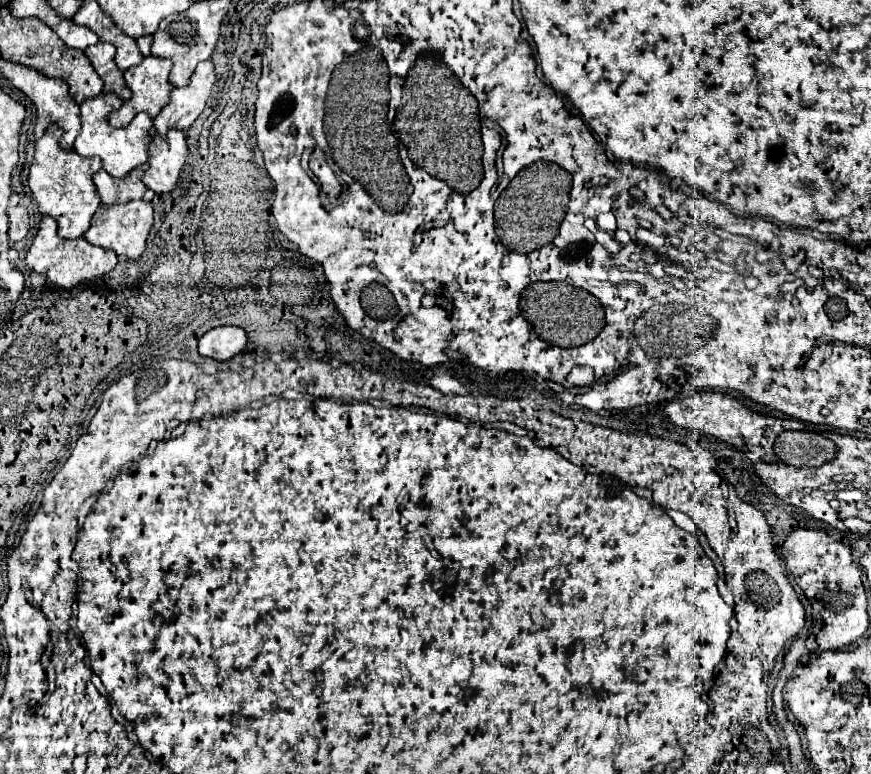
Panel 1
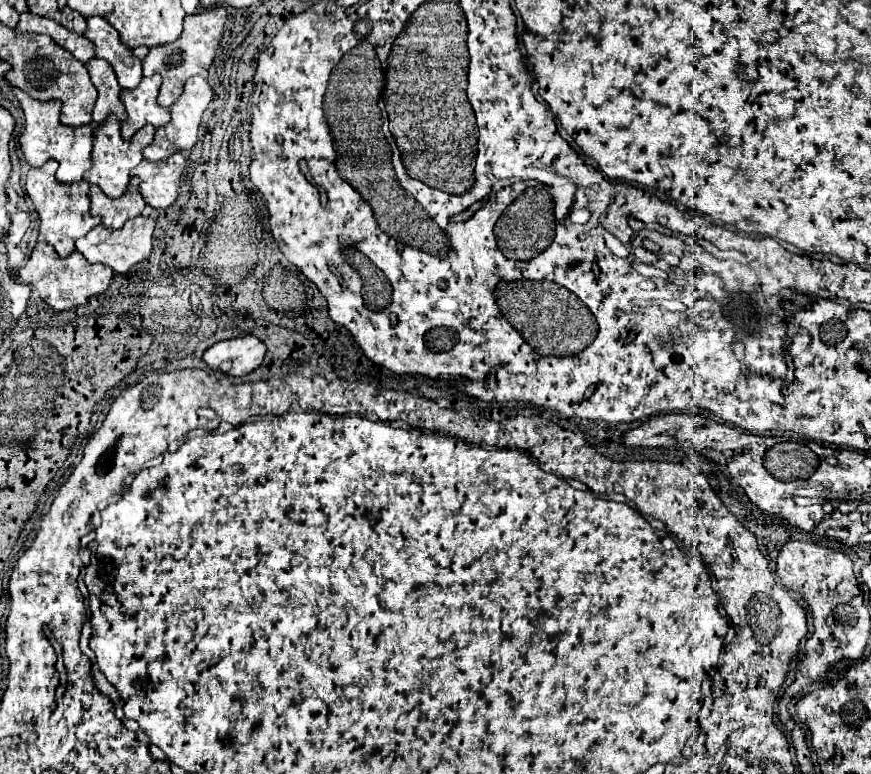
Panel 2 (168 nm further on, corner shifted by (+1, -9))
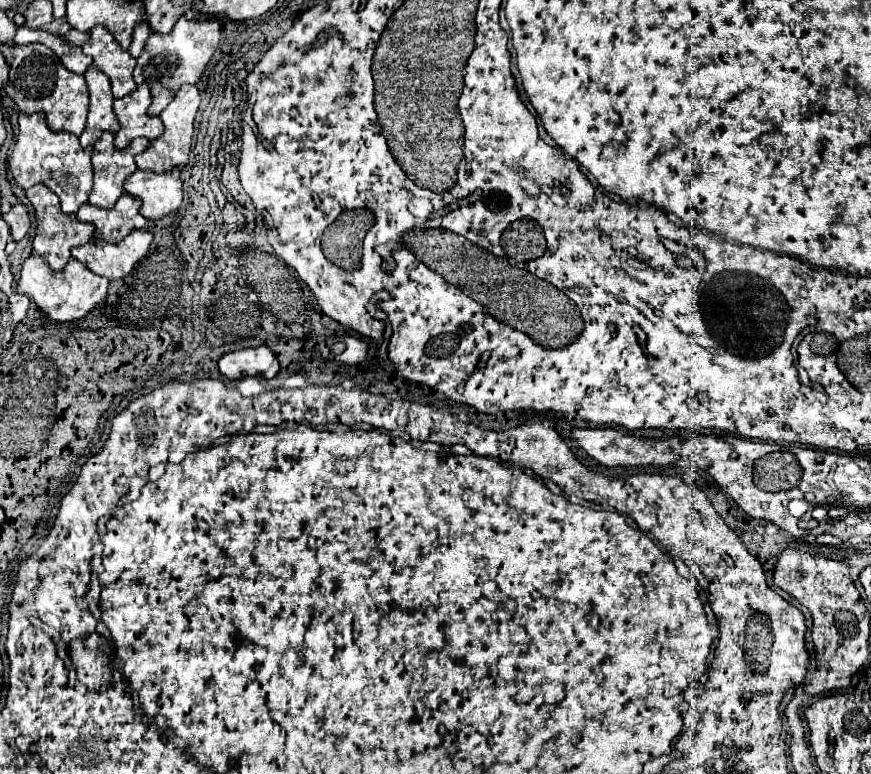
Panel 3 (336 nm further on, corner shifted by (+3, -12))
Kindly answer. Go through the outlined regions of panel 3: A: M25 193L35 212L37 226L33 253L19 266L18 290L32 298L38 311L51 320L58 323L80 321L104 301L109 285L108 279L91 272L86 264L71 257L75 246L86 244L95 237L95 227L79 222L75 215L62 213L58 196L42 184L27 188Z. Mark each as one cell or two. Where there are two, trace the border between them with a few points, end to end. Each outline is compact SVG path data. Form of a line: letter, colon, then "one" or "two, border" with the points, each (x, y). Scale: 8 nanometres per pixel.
A: two, border (33, 253), (39, 255), (53, 269), (57, 270), (61, 269), (71, 257)

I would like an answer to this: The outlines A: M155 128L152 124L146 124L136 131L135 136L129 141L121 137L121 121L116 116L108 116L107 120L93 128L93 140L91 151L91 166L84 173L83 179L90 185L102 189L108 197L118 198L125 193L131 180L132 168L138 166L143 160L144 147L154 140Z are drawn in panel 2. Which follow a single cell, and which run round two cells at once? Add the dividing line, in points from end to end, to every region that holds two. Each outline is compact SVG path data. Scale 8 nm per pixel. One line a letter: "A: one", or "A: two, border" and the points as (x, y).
A: one

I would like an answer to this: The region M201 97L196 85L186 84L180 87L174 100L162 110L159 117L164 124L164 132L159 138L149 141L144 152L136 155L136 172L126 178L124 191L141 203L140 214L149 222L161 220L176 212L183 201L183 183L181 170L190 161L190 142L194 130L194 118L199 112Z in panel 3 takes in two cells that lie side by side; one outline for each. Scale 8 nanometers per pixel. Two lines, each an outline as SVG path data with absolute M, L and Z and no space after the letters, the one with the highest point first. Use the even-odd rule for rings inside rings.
M186 84L180 87L174 100L162 110L159 117L164 124L164 132L159 138L149 141L144 152L136 155L136 167L139 170L149 170L155 174L170 172L173 168L184 168L190 161L190 142L194 130L194 118L199 112L201 97L196 85Z
M178 168L162 174L136 169L123 187L126 194L141 203L140 214L149 222L173 214L182 205L183 183Z

